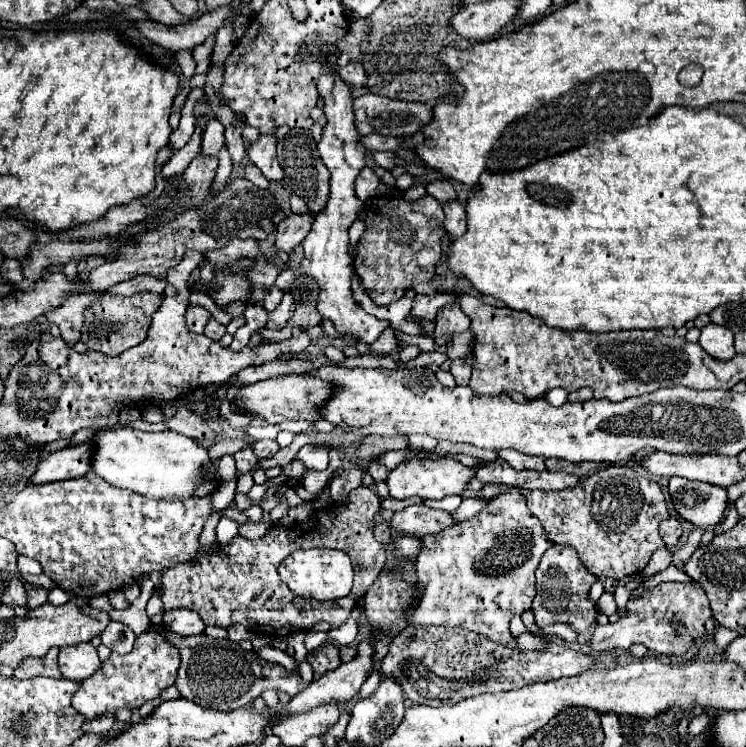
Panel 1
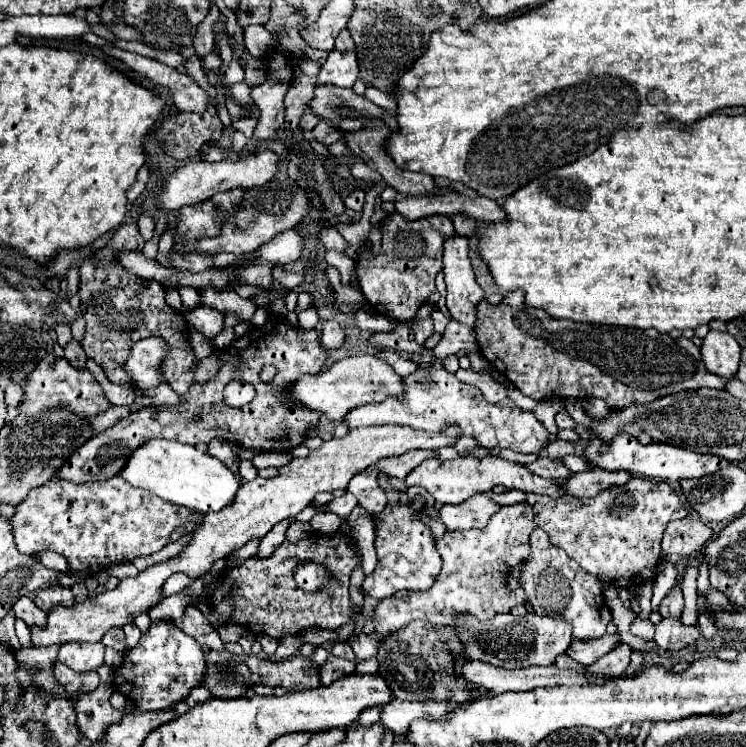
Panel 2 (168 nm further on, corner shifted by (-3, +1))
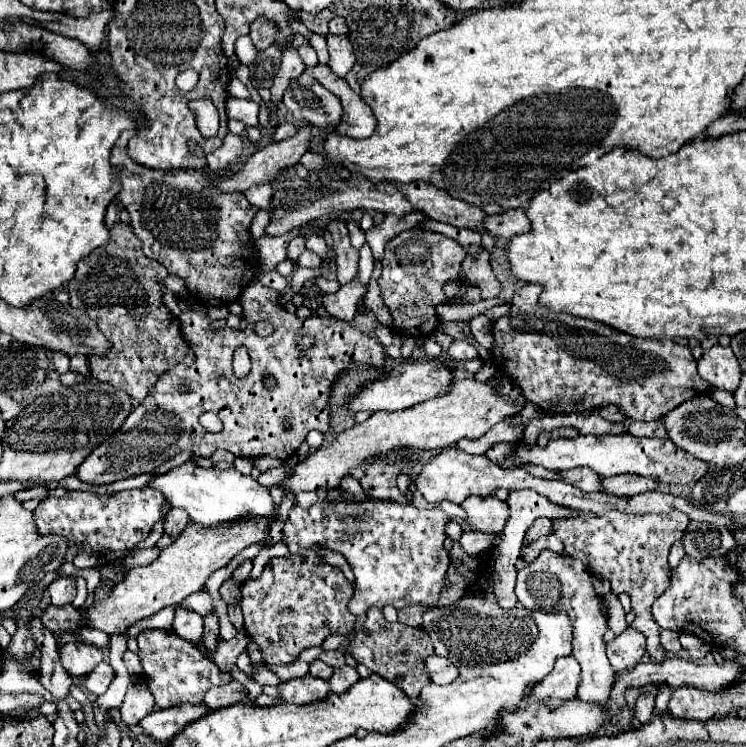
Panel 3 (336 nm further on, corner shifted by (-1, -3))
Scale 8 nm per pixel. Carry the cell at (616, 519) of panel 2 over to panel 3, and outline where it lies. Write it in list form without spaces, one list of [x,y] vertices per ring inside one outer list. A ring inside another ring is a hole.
[[[605,511],[605,515],[579,515],[579,517],[559,517],[551,519],[553,535],[565,545],[565,553],[581,559],[591,575],[599,575],[611,583],[613,593],[629,593],[635,605],[635,621],[631,627],[643,631],[647,639],[647,653],[655,661],[663,661],[669,655],[659,645],[659,627],[651,615],[653,601],[669,587],[671,567],[667,555],[671,545],[683,537],[689,523],[687,515],[679,511],[661,515],[625,515],[623,511]]]

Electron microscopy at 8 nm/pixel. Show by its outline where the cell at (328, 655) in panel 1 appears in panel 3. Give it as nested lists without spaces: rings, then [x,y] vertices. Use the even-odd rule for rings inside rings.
[[[345,665],[345,667],[333,671],[333,675],[331,675],[331,679],[329,679],[329,687],[333,687],[335,693],[341,693],[341,691],[349,689],[357,679],[359,679],[357,669]]]

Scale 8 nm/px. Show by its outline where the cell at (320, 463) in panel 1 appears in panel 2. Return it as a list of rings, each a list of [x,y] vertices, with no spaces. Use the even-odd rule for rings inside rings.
[[[261,451],[251,459],[251,463],[253,463],[255,469],[263,469],[263,467],[277,467],[279,469],[289,459],[291,459],[291,455],[287,451],[283,451],[283,453],[279,453],[279,451]]]

